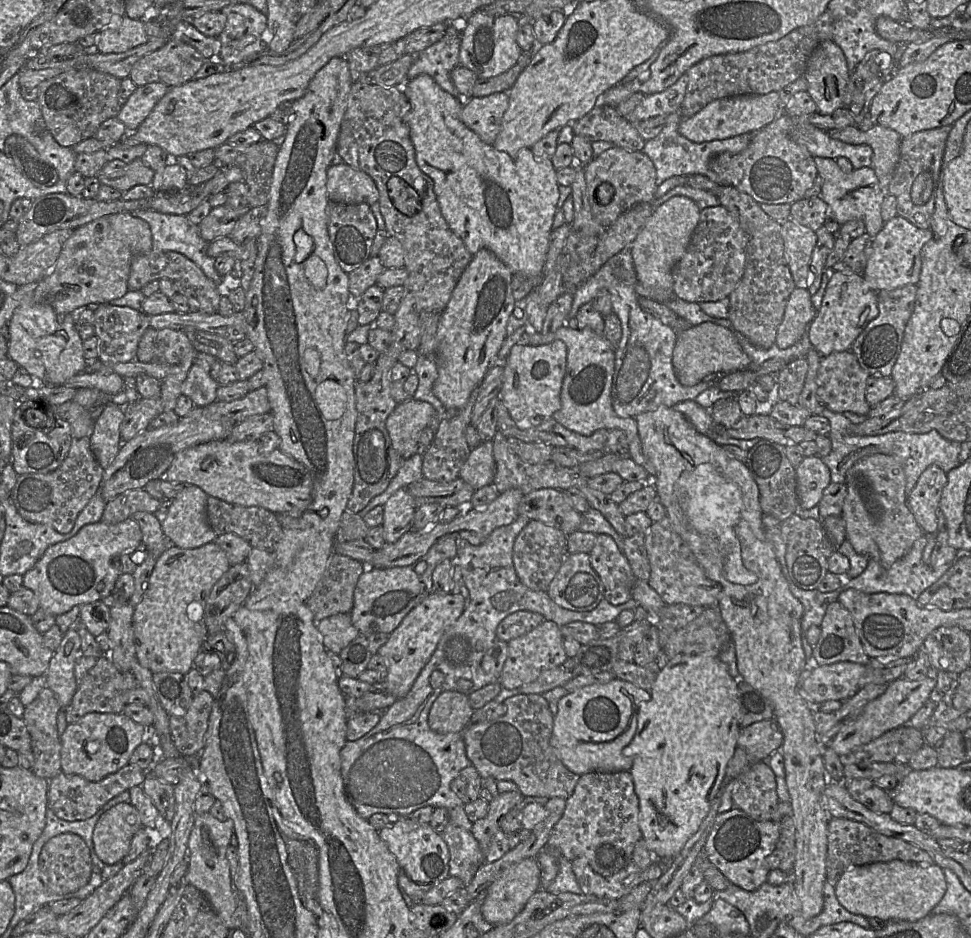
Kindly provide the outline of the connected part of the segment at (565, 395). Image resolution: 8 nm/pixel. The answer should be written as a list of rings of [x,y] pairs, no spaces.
[[[566,325],[560,327],[554,334],[547,335],[530,331],[527,327],[527,332],[519,343],[543,345],[555,339],[563,341],[567,347],[567,364],[561,389],[561,408],[553,414],[552,418],[568,430],[584,436],[590,436],[600,429],[625,431],[629,442],[627,455],[645,468],[651,479],[654,479],[656,469],[643,453],[636,419],[621,418],[617,416],[612,407],[611,386],[615,366],[615,348],[604,335],[599,335],[590,328],[573,330]]]

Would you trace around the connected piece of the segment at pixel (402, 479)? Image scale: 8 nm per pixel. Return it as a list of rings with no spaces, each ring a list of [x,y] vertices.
[[[416,453],[404,460],[396,476],[391,480],[385,491],[375,496],[367,506],[359,512],[359,515],[363,518],[363,516],[374,507],[379,505],[383,506],[395,491],[400,488],[405,488],[409,484],[423,478],[422,463],[423,454],[421,453]]]

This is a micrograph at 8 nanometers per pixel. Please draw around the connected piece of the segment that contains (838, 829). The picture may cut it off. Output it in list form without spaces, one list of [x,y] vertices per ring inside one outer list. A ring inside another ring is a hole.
[[[830,818],[828,821],[828,848],[826,858],[826,881],[835,887],[842,874],[855,866],[876,862],[901,860],[917,864],[935,863],[924,850],[900,838],[886,836],[873,828],[846,818]]]

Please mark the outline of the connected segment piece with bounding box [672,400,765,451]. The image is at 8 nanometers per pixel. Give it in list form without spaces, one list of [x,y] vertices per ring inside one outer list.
[[[686,400],[683,402],[679,402],[672,407],[674,410],[682,413],[685,418],[695,427],[695,429],[708,437],[714,440],[718,445],[734,445],[742,450],[748,451],[750,450],[759,440],[765,440],[760,438],[753,438],[753,439],[735,439],[727,437],[724,433],[720,433],[719,428],[712,420],[710,411],[698,405],[694,400]]]

